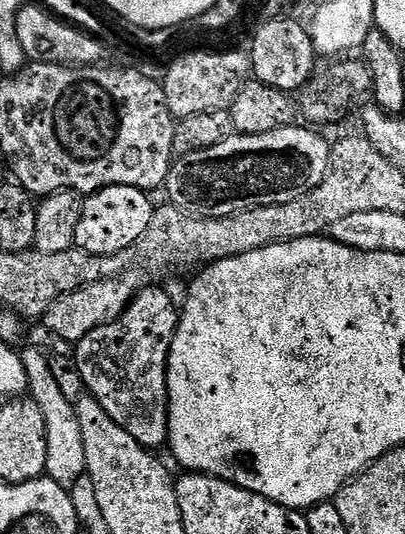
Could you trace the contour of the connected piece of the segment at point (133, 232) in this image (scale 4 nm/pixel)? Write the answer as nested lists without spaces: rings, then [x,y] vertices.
[[[112,185],[97,193],[90,193],[81,206],[79,227],[75,227],[74,246],[87,251],[93,257],[115,255],[131,247],[149,229],[155,208],[149,202],[150,194],[130,185]]]

